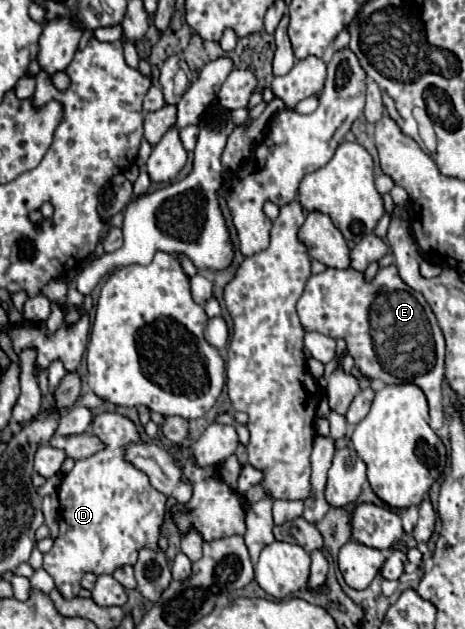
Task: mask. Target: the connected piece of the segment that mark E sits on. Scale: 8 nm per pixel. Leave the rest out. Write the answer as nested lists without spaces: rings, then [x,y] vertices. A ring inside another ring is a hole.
[[[394,265],[380,267],[372,281],[366,281],[364,273],[358,273],[354,269],[332,269],[328,267],[324,273],[312,275],[304,287],[304,293],[300,295],[296,303],[296,311],[300,317],[300,323],[304,331],[318,331],[322,335],[328,335],[332,339],[344,339],[348,353],[354,357],[356,367],[360,373],[368,379],[380,379],[386,385],[398,385],[404,381],[410,381],[418,385],[430,407],[430,427],[436,431],[444,423],[444,411],[442,411],[442,381],[444,381],[444,335],[436,323],[436,317],[426,303],[424,295],[410,289],[398,275],[398,269]]]

